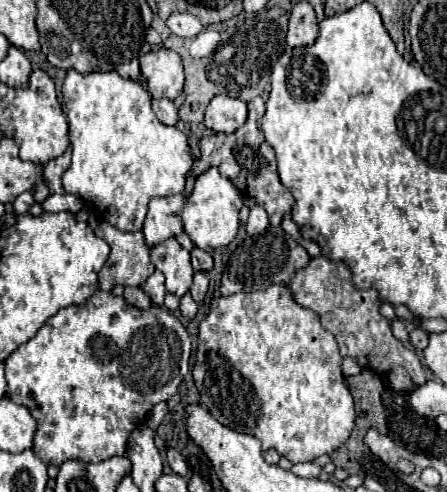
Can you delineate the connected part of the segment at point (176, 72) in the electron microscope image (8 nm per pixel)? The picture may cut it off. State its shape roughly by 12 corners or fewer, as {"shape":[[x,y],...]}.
{"shape":[[172,50],[140,58],[152,98],[182,94],[182,60]]}

